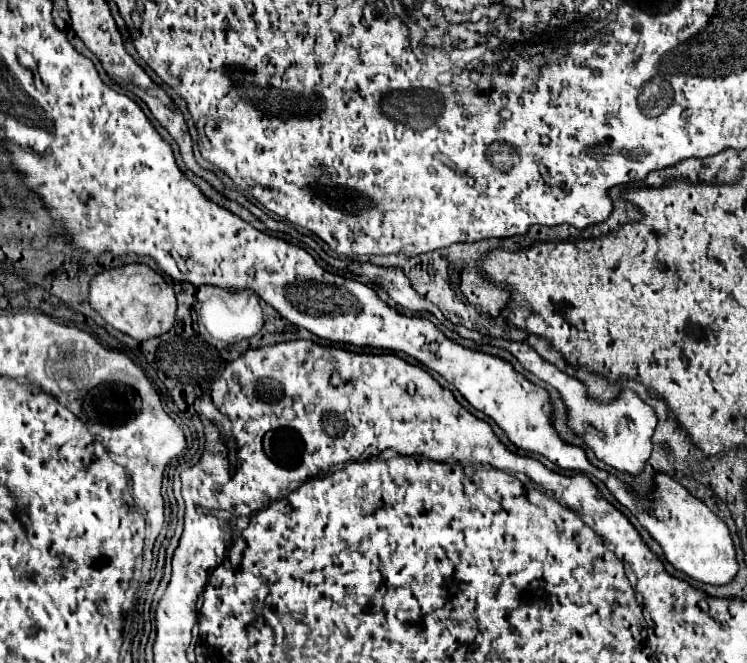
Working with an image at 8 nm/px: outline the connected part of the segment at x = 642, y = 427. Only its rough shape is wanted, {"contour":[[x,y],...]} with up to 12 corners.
{"contour":[[464,337],[510,351],[560,393],[568,429],[616,471],[642,473],[658,419],[634,391],[586,397],[526,343]]}

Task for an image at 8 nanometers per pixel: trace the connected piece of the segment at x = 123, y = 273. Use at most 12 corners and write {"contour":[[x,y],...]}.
{"contour":[[142,263],[94,275],[88,303],[136,341],[174,325],[176,297]]}

